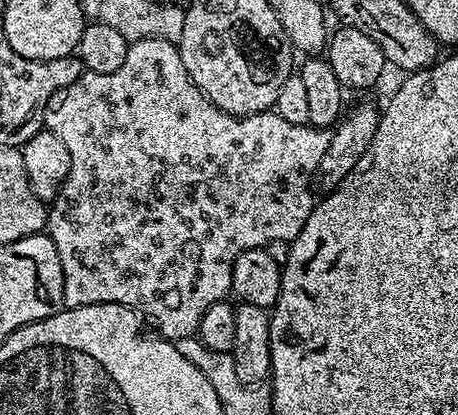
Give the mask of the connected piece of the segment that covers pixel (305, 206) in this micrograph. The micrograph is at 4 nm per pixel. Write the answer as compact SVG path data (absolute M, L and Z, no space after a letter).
M157 37L131 42L128 57L124 57L124 65L120 65L116 73L101 75L83 70L82 76L72 81L72 85L52 93L42 121L45 130L56 133L56 137L64 141L68 157L72 157L72 169L68 169L64 185L49 204L45 225L45 230L56 245L56 253L60 253L60 265L64 269L63 304L66 307L83 307L115 303L131 307L139 316L146 318L147 315L158 326L157 334L171 341L195 334L200 317L204 317L208 305L221 303L231 294L232 265L240 253L257 247L269 248L270 243L289 245L300 229L304 229L304 221L308 221L310 210L316 202L312 184L318 174L320 161L324 161L324 153L328 153L331 134L329 130L309 125L292 125L292 121L284 121L284 117L280 117L273 109L255 115L224 113L188 77L188 69L184 69L177 42Z

